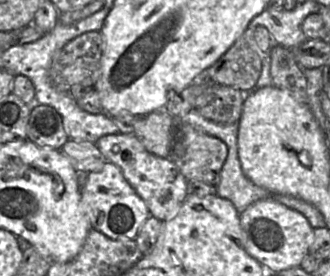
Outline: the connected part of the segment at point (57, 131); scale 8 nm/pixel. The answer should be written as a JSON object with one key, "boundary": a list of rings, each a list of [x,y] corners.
{"boundary":[[[40,104],[31,109],[27,139],[39,147],[60,150],[69,138],[58,111],[49,105]]]}

